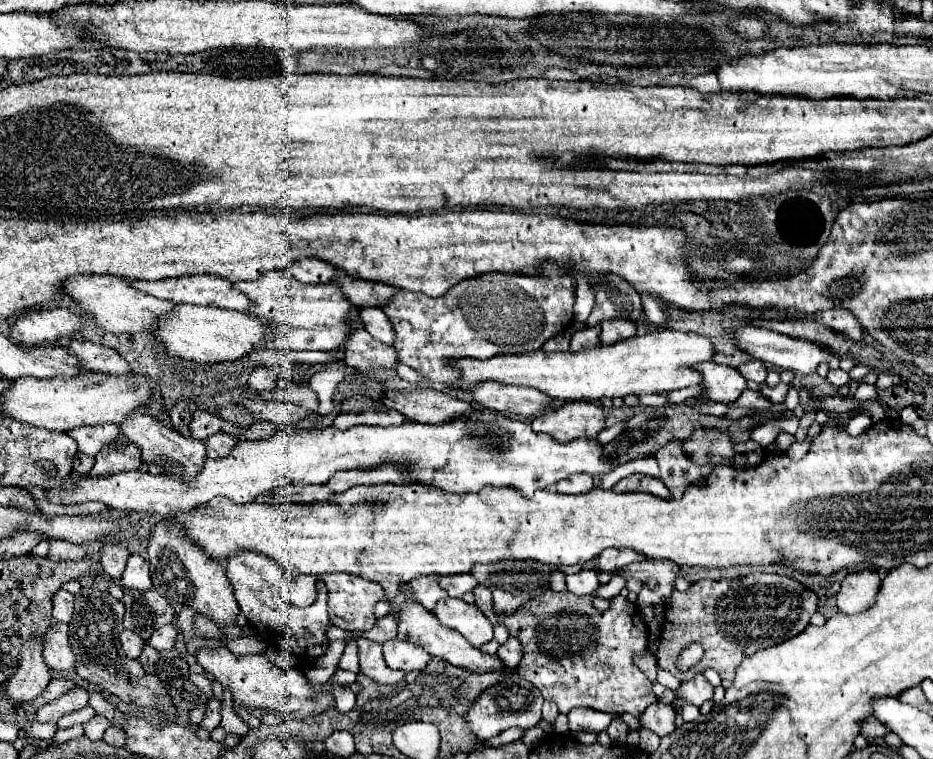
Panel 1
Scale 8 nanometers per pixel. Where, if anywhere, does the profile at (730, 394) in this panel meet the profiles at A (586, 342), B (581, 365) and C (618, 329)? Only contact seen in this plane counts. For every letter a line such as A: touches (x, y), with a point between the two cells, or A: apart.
A: apart
B: touches (700, 371)
C: apart

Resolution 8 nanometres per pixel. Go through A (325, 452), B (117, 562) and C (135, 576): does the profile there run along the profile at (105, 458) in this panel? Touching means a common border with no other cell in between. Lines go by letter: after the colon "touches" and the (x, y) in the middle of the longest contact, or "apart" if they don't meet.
A: touches (113, 473)
B: apart
C: apart

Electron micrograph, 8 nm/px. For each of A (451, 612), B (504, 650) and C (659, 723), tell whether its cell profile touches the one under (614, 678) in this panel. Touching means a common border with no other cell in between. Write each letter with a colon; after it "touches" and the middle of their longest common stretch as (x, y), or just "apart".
A: touches (483, 613)
B: touches (521, 646)
C: touches (647, 707)

